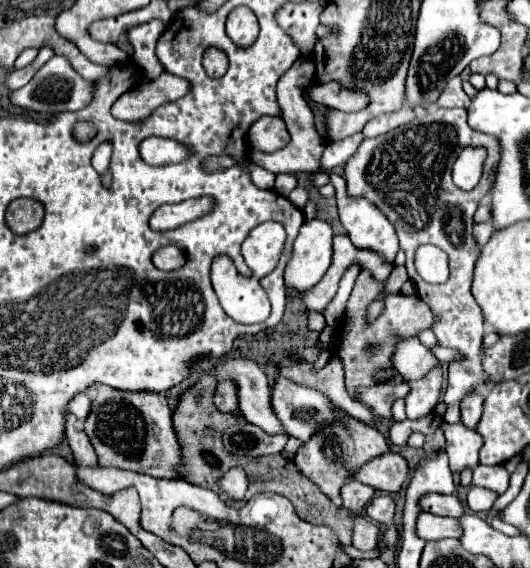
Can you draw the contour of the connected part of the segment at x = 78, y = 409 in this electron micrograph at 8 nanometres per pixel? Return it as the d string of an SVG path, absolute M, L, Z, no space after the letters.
M82 392L82 394L74 396L74 400L70 402L70 412L72 412L80 422L84 422L84 420L88 418L90 402L92 402L92 398L90 398L90 396L92 396L90 392Z

